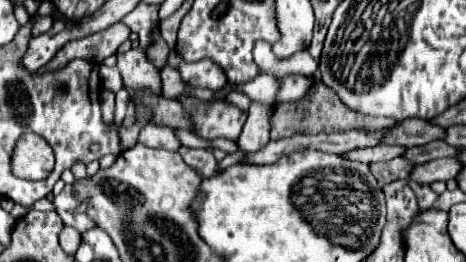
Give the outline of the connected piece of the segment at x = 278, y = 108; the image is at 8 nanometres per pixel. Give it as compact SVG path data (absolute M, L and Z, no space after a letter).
M320 79L314 81L314 85L310 87L310 91L294 103L278 103L274 105L272 117L270 117L272 129L270 129L270 139L282 139L294 133L336 133L336 131L350 131L350 127L366 127L366 131L380 131L388 125L394 123L394 119L390 117L368 117L362 115L358 111L348 109L338 95L334 95L334 91L330 91L330 87L326 87Z

